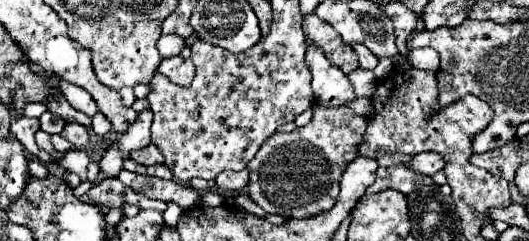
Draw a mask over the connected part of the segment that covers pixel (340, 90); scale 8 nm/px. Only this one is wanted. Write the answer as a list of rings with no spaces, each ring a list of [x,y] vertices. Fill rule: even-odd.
[[[308,47],[306,63],[312,73],[312,91],[318,103],[326,107],[340,107],[356,99],[348,77],[338,67],[332,67],[318,47]]]

